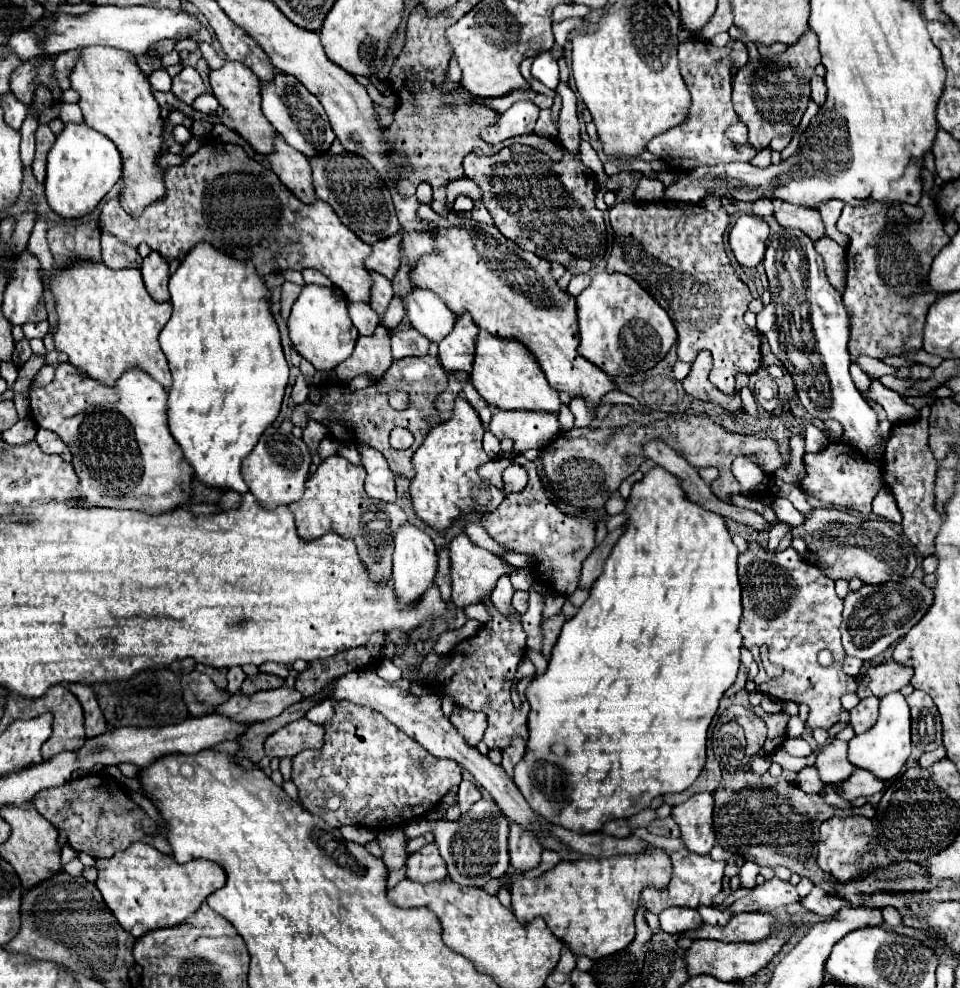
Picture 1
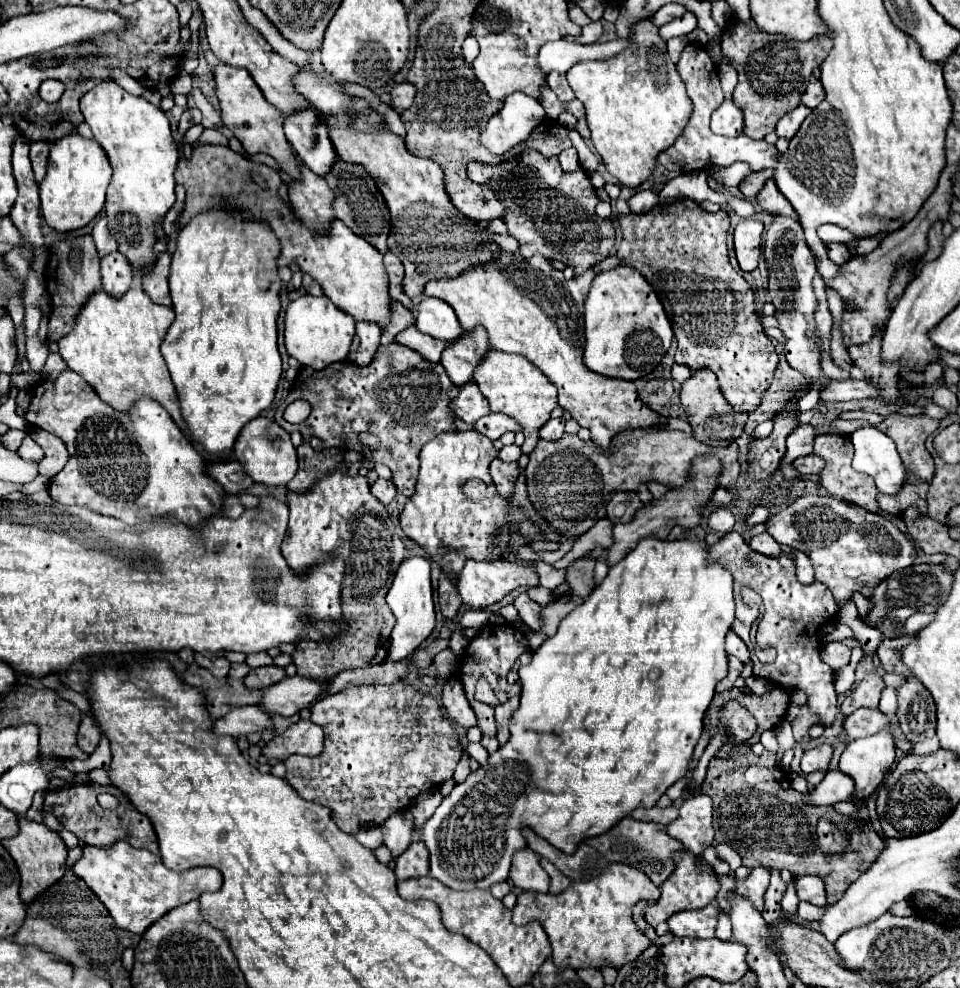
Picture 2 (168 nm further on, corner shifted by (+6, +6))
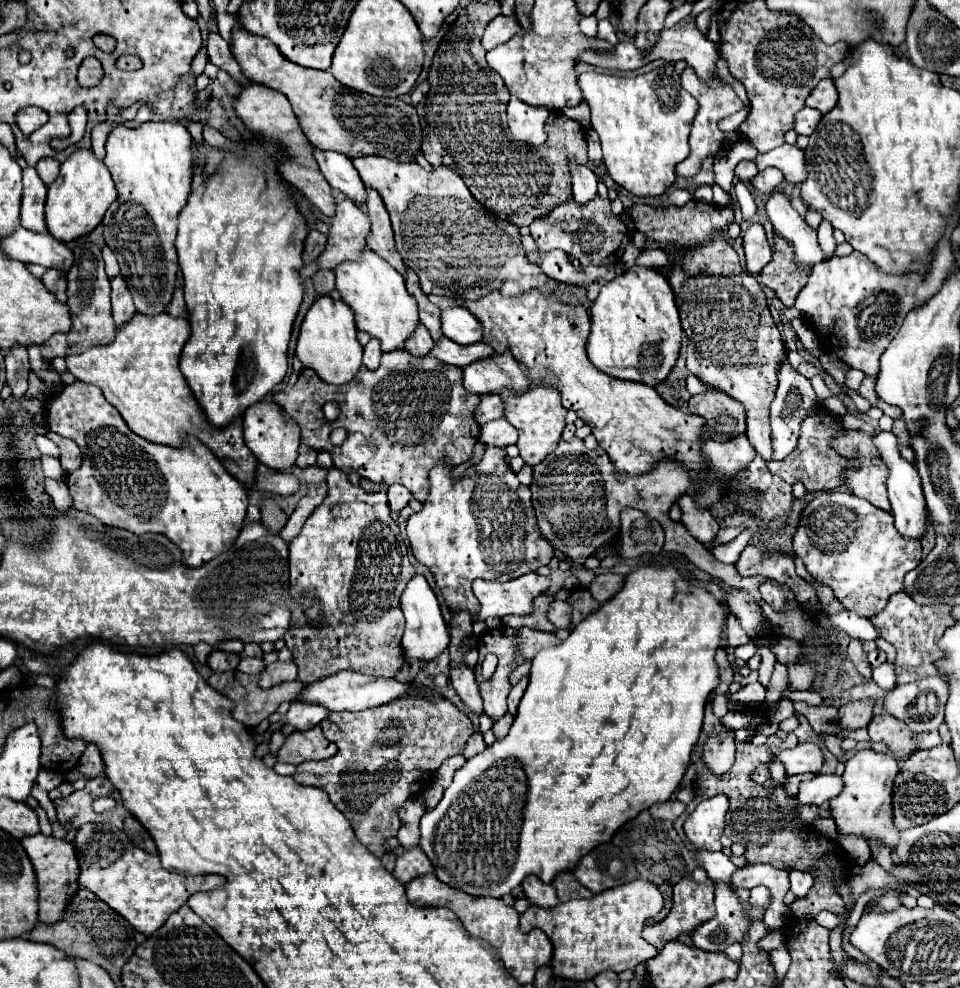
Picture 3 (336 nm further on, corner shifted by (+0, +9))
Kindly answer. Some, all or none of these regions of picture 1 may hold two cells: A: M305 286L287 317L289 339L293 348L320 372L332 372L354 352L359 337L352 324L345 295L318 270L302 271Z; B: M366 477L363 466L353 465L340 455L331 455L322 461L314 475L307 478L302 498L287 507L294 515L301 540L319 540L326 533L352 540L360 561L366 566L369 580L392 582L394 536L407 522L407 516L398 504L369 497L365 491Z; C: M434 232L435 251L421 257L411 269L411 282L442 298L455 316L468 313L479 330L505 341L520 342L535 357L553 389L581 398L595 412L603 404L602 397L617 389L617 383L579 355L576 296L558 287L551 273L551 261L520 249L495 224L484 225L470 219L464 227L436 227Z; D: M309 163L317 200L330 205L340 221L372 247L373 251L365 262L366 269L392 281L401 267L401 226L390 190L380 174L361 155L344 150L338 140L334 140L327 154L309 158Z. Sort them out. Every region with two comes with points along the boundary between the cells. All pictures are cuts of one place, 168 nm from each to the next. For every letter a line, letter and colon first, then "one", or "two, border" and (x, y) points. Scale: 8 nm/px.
A: two, border (305, 285), (319, 285), (333, 286)
B: one
C: one
D: two, border (399, 233), (378, 240), (370, 245)

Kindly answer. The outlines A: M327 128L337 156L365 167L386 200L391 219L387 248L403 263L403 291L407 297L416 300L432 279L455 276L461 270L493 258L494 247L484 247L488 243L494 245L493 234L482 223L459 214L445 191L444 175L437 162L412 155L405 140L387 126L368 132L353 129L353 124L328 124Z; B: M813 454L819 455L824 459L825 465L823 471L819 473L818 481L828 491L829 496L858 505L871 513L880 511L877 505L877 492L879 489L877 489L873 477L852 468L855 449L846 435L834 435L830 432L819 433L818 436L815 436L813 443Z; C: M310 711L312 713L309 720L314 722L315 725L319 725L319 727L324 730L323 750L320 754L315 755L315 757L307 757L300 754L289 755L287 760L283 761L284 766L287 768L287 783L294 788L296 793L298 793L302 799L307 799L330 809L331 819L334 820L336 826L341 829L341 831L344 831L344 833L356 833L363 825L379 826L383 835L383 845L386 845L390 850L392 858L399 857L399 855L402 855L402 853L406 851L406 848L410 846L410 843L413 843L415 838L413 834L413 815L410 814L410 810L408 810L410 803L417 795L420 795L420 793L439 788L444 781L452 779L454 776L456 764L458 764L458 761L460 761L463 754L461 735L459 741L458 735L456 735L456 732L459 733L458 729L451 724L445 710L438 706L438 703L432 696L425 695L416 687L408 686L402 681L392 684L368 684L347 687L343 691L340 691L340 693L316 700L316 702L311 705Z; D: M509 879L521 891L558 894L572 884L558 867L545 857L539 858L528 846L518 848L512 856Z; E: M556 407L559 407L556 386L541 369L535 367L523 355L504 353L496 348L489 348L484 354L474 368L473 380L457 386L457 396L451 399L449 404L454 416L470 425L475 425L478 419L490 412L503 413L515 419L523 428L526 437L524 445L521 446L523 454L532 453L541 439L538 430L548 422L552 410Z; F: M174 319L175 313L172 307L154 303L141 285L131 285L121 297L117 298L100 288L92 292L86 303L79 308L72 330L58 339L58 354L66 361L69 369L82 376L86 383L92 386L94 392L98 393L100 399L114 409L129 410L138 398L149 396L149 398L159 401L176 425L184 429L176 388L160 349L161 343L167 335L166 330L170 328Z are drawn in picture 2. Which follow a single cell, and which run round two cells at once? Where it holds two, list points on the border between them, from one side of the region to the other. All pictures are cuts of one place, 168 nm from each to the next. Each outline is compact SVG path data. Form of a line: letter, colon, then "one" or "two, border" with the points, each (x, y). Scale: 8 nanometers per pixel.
A: one
B: one
C: two, border (407, 809), (391, 814), (379, 826)
D: two, border (539, 858), (539, 864), (548, 875), (549, 891)
E: two, border (474, 380), (479, 393), (487, 401), (488, 408), (491, 411)
F: one

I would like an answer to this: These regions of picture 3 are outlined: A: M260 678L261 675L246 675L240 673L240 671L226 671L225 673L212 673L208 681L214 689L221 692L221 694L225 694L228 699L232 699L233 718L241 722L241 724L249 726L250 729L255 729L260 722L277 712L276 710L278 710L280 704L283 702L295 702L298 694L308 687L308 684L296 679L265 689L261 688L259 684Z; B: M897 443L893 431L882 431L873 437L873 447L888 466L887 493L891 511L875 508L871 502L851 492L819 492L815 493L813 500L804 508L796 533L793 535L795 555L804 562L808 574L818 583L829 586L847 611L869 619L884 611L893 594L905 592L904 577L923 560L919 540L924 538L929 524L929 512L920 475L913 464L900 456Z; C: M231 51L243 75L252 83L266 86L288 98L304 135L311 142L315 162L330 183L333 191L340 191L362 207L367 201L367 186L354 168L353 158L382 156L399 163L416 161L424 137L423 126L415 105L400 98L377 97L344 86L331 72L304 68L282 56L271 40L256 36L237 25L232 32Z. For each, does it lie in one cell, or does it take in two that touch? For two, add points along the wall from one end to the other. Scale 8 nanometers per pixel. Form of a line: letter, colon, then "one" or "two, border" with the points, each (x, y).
A: one
B: two, border (891, 511), (895, 529), (905, 537), (918, 540)
C: two, border (314, 148), (337, 151), (351, 159)

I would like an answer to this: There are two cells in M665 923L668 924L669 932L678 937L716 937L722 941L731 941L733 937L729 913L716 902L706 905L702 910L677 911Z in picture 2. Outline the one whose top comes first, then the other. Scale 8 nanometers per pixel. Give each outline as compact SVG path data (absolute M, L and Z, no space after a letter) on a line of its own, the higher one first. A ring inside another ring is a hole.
M714 902L702 910L677 911L665 923L674 936L707 939L715 937L717 916L718 905Z
M718 906L717 925L715 930L715 937L722 941L731 941L733 937L732 922L729 913Z

